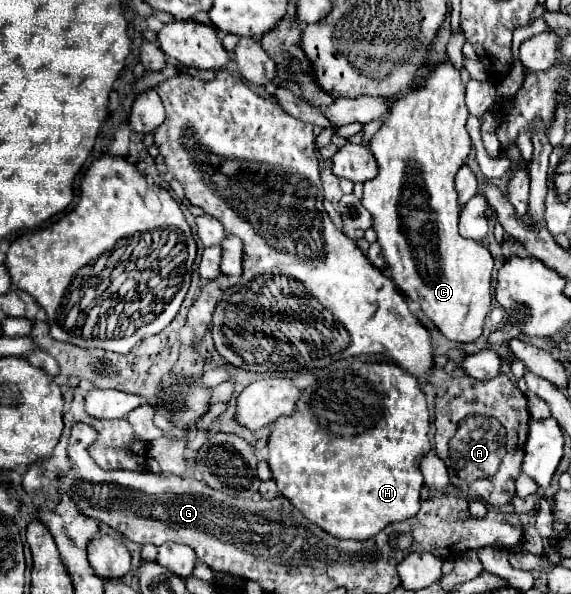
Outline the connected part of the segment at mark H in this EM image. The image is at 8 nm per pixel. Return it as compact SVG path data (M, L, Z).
M374 362L360 368L342 368L318 378L296 406L296 414L280 416L268 440L272 478L312 524L344 540L368 540L392 522L408 520L420 510L420 462L430 452L430 422L426 396L418 380L392 362Z

